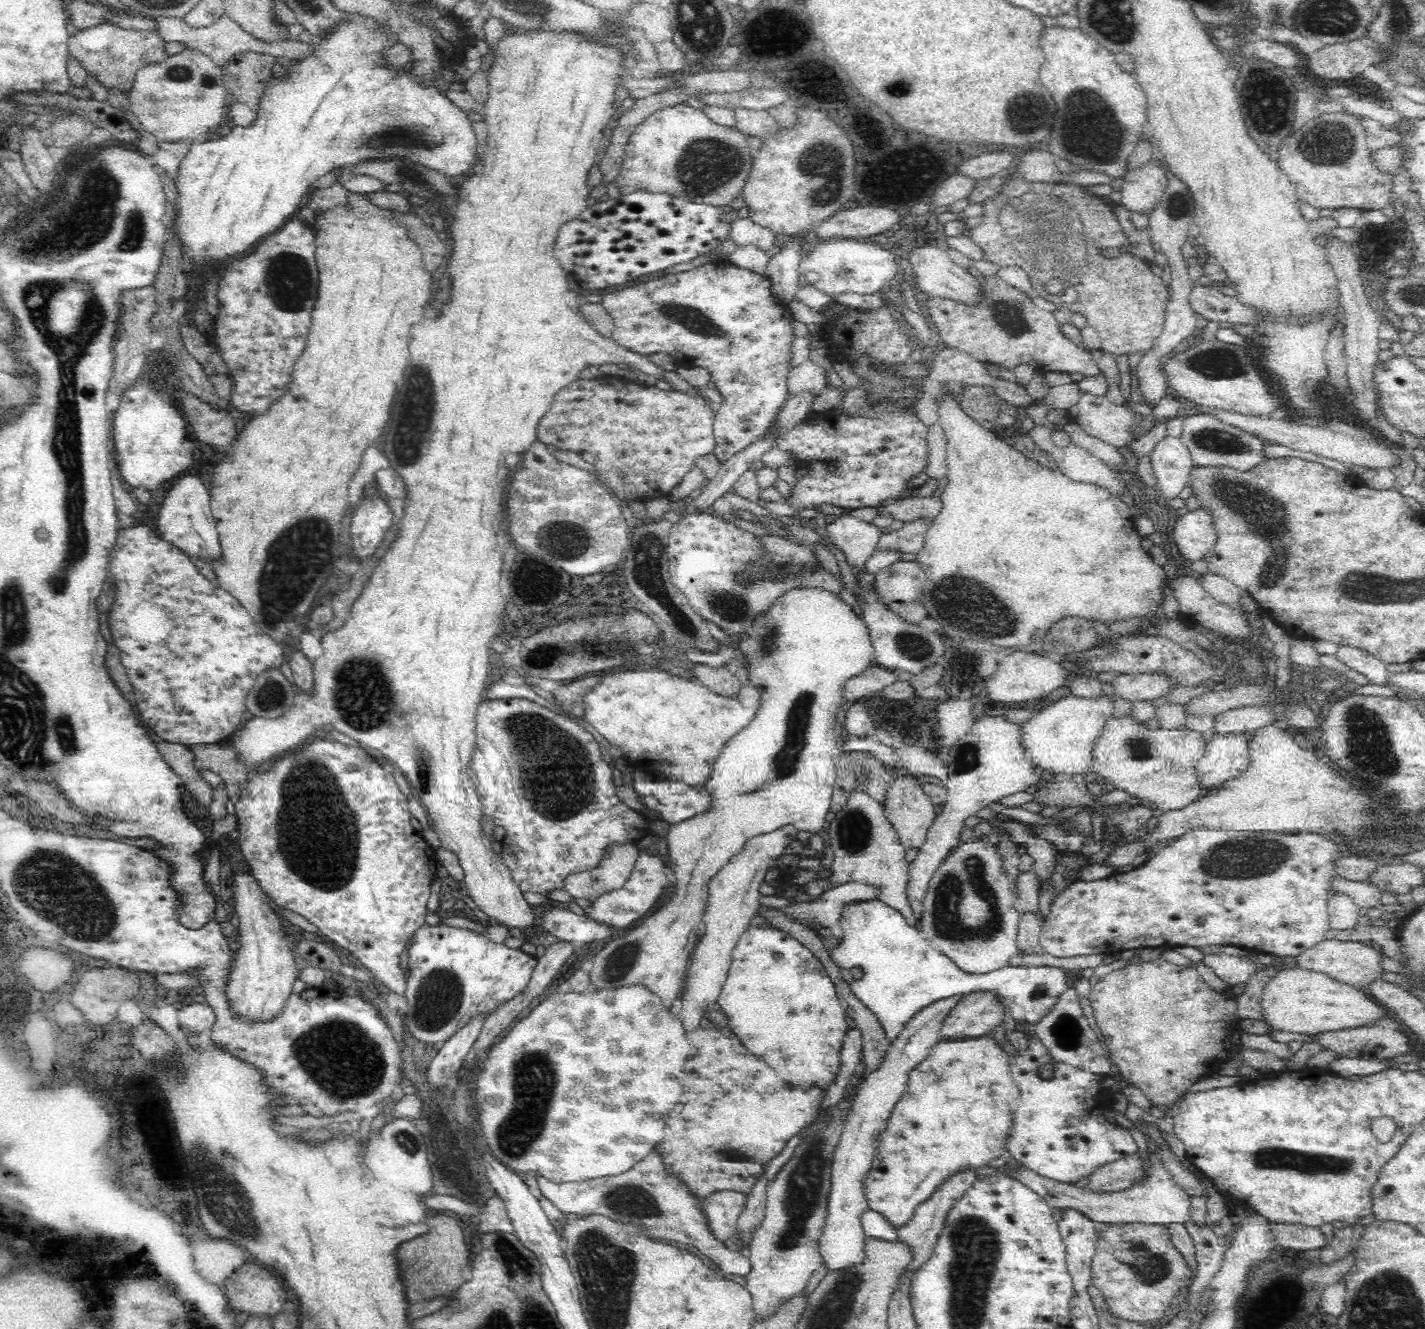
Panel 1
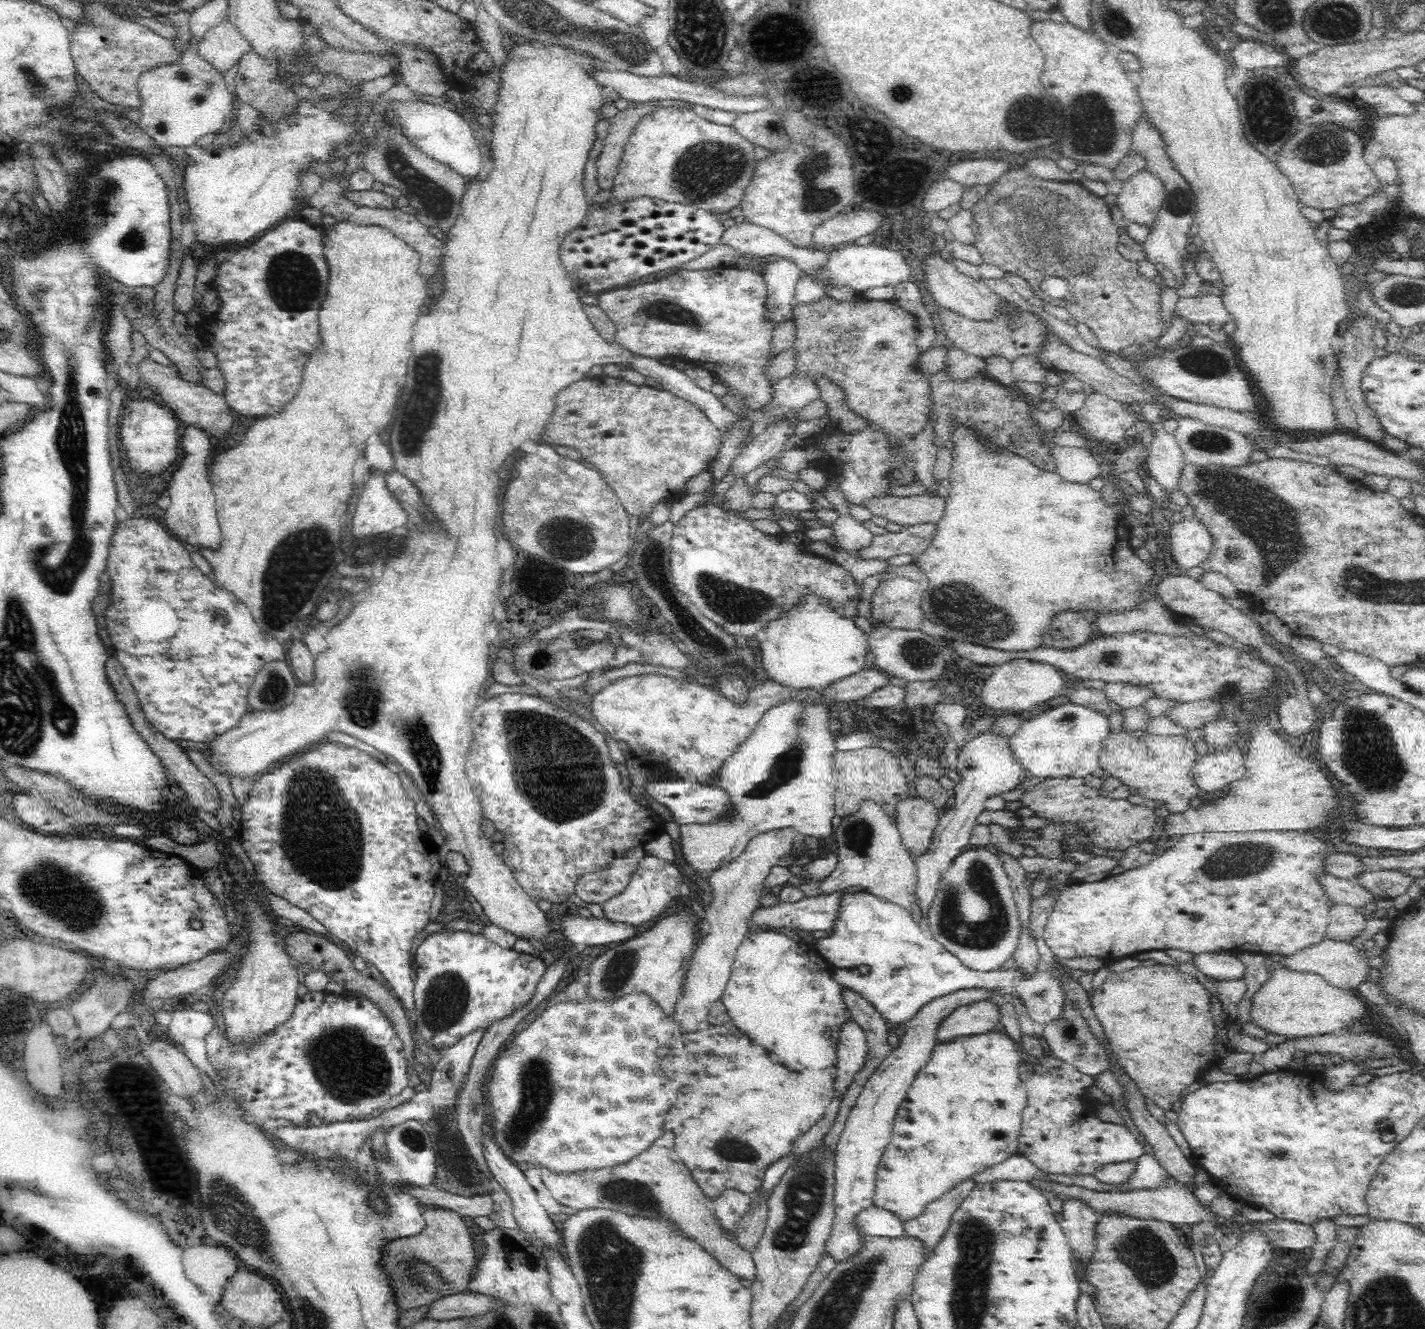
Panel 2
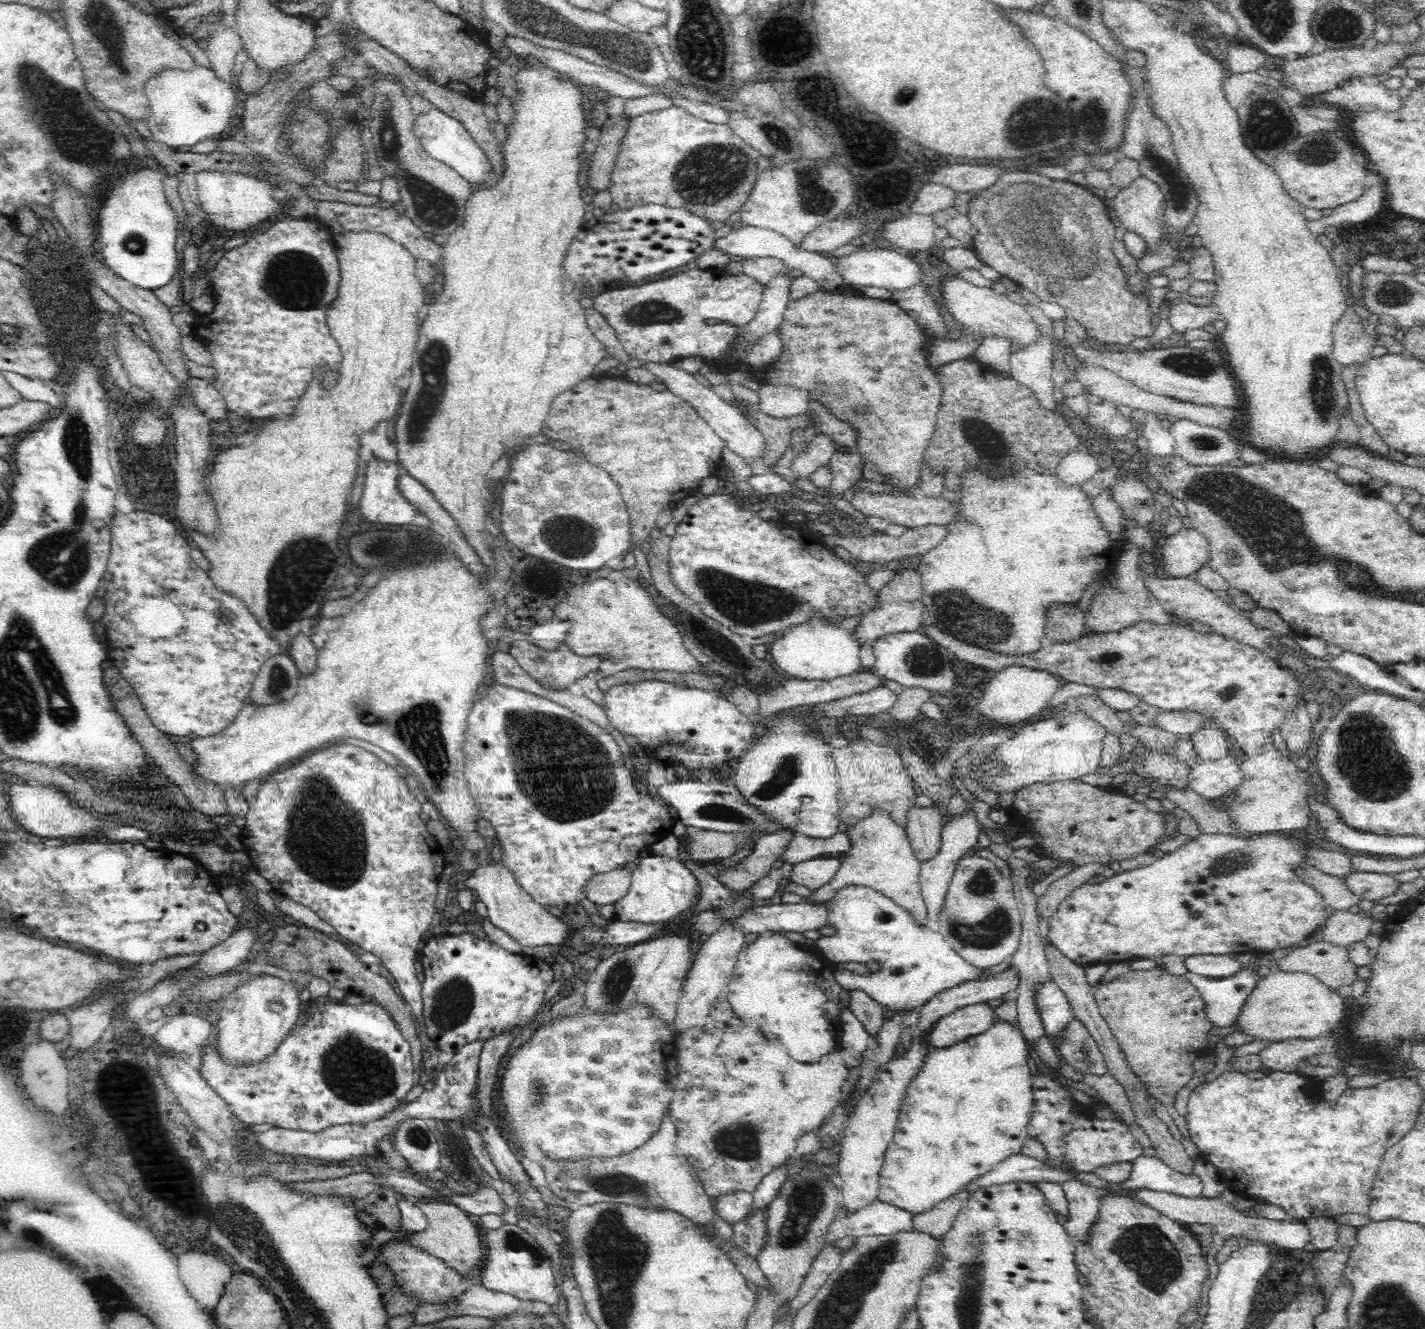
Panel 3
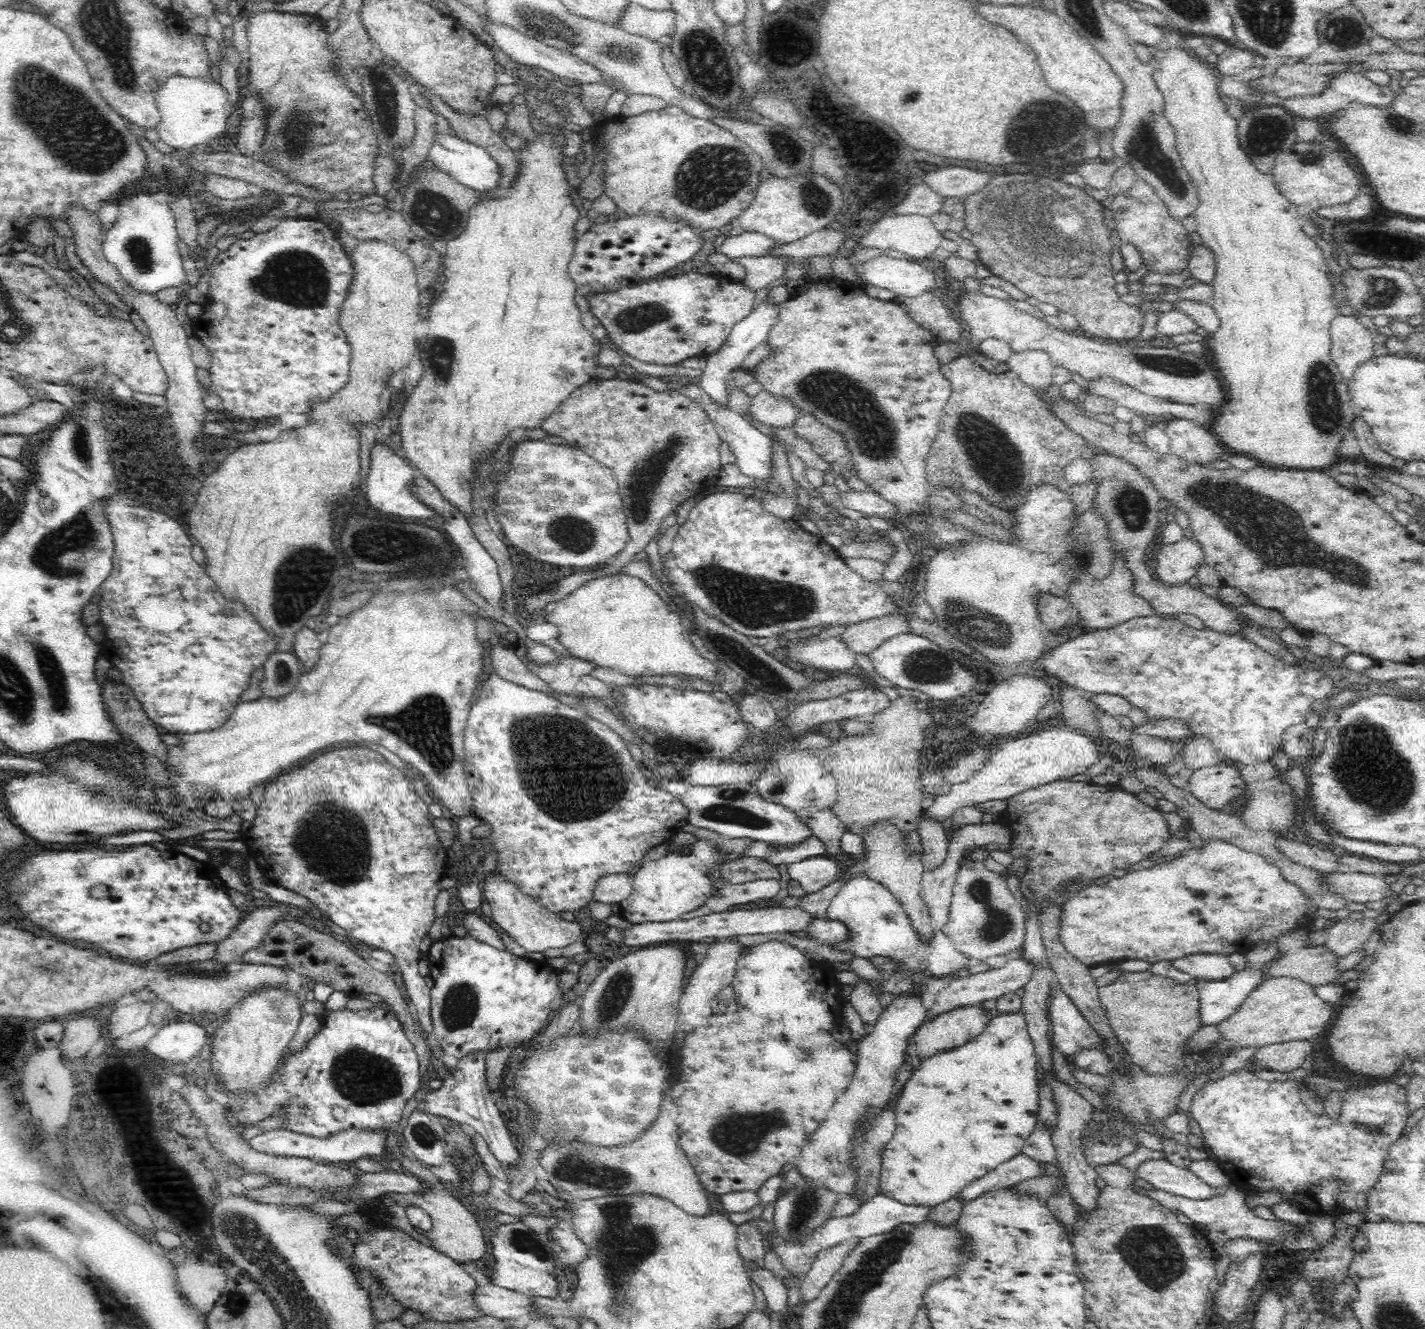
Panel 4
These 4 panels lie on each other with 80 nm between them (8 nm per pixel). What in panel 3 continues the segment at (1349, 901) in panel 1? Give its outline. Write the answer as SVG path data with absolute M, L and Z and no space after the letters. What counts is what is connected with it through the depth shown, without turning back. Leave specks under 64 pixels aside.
M1329 910L1328 922L1324 926L1324 941L1348 948L1352 943L1364 940L1370 934L1372 918L1352 914L1350 910Z

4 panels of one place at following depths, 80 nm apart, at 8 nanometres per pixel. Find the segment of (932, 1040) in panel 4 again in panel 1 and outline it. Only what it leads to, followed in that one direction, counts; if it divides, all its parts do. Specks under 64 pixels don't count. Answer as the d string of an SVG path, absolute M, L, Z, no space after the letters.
M988 989L961 995L950 1009L939 1030L940 1036L952 1040L985 1036L1004 1021L1006 1002Z

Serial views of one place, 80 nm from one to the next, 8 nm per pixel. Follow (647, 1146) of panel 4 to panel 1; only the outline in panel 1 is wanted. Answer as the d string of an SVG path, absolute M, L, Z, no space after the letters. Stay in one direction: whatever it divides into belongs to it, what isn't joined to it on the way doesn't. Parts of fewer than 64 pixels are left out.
M656 1154L648 1156L648 1160L632 1166L630 1172L620 1176L570 1184L552 1184L538 1177L537 1183L542 1196L563 1215L574 1219L596 1215L611 1220L612 1224L632 1224L641 1236L691 1249L726 1274L743 1277L748 1274L749 1260L745 1251L732 1251L713 1239L701 1214L699 1200L689 1194L679 1180L665 1174L661 1158Z

